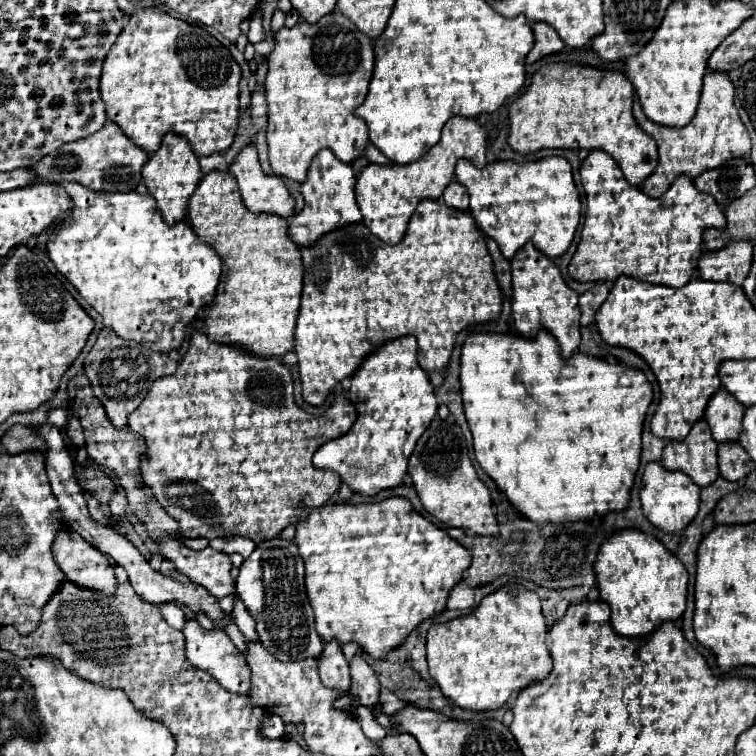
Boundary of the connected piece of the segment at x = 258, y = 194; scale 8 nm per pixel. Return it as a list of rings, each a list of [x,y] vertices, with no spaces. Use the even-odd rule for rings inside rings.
[[[247,145],[235,163],[229,167],[239,183],[239,191],[249,211],[273,213],[279,217],[295,215],[295,201],[287,191],[287,185],[277,175],[265,175],[255,145]]]

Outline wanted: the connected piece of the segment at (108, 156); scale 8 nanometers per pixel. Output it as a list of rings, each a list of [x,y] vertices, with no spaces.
[[[107,121],[103,129],[99,129],[91,137],[59,147],[49,157],[43,157],[39,165],[33,165],[33,169],[43,179],[55,179],[55,181],[67,179],[77,181],[93,191],[129,193],[135,191],[135,187],[141,183],[141,169],[147,163],[147,159],[149,155],[143,149],[139,149],[133,141],[129,141],[129,137],[113,121]]]

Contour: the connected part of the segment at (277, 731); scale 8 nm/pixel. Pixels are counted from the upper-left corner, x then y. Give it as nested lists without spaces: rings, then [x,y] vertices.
[[[263,715],[263,721],[261,721],[261,733],[263,737],[267,739],[279,739],[283,737],[283,727],[285,723],[281,721],[281,717],[273,717],[273,715]]]

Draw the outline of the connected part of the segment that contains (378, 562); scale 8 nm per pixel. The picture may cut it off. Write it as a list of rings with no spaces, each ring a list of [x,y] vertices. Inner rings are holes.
[[[389,497],[381,503],[361,503],[361,505],[353,505],[353,503],[335,503],[335,505],[323,505],[317,509],[309,509],[307,511],[307,519],[297,523],[297,535],[295,541],[299,545],[299,553],[305,561],[305,587],[307,587],[307,597],[309,603],[315,611],[315,623],[317,623],[317,633],[323,641],[331,641],[335,639],[339,645],[351,643],[355,641],[357,645],[361,645],[361,649],[365,653],[369,653],[373,659],[383,659],[387,657],[387,653],[399,645],[403,645],[403,641],[407,639],[407,635],[425,619],[431,619],[433,615],[445,611],[447,605],[447,597],[451,593],[451,589],[461,581],[463,571],[469,569],[471,565],[471,553],[459,545],[455,539],[451,539],[443,529],[437,529],[433,523],[429,523],[425,517],[421,517],[413,505],[403,499],[403,497]]]

